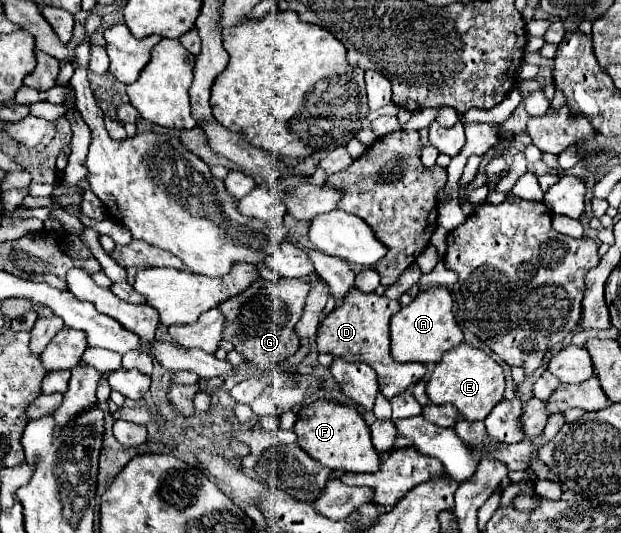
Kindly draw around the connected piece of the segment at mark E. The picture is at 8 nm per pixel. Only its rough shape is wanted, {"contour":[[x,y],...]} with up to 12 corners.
{"contour":[[467,343],[427,383],[433,405],[483,421],[503,399],[501,365]]}

